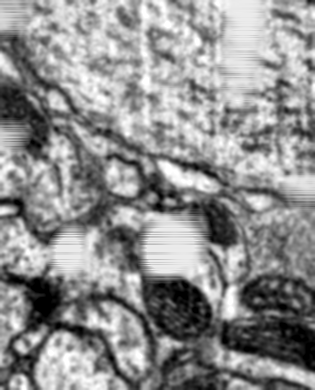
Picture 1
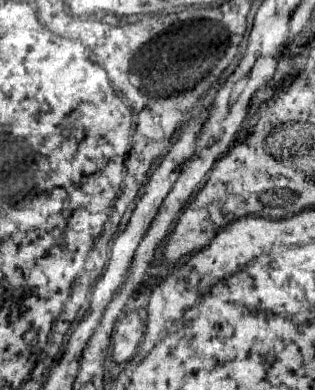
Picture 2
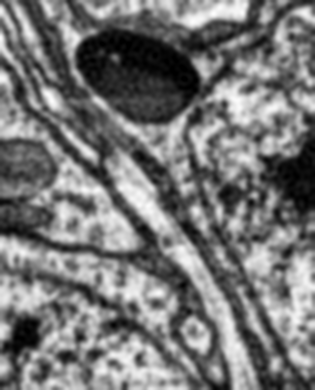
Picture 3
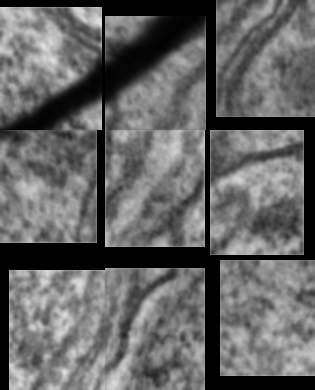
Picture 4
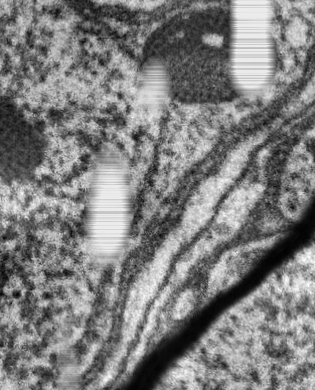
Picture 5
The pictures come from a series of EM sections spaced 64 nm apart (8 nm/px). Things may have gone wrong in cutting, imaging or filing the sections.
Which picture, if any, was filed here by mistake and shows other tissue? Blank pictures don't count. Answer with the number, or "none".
1

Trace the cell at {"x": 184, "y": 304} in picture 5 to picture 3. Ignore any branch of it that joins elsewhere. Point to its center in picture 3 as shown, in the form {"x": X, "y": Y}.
{"x": 196, "y": 335}

